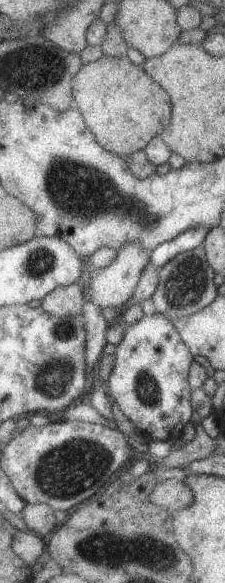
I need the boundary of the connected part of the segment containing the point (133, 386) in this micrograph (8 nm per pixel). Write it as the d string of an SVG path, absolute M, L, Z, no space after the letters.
M155 312L143 315L139 321L124 325L121 341L114 347L113 367L109 377L105 380L105 392L113 395L123 415L133 423L141 435L150 441L177 440L187 421L192 420L189 406L189 394L192 389L187 381L188 369L193 361L193 355L181 341L172 321Z

